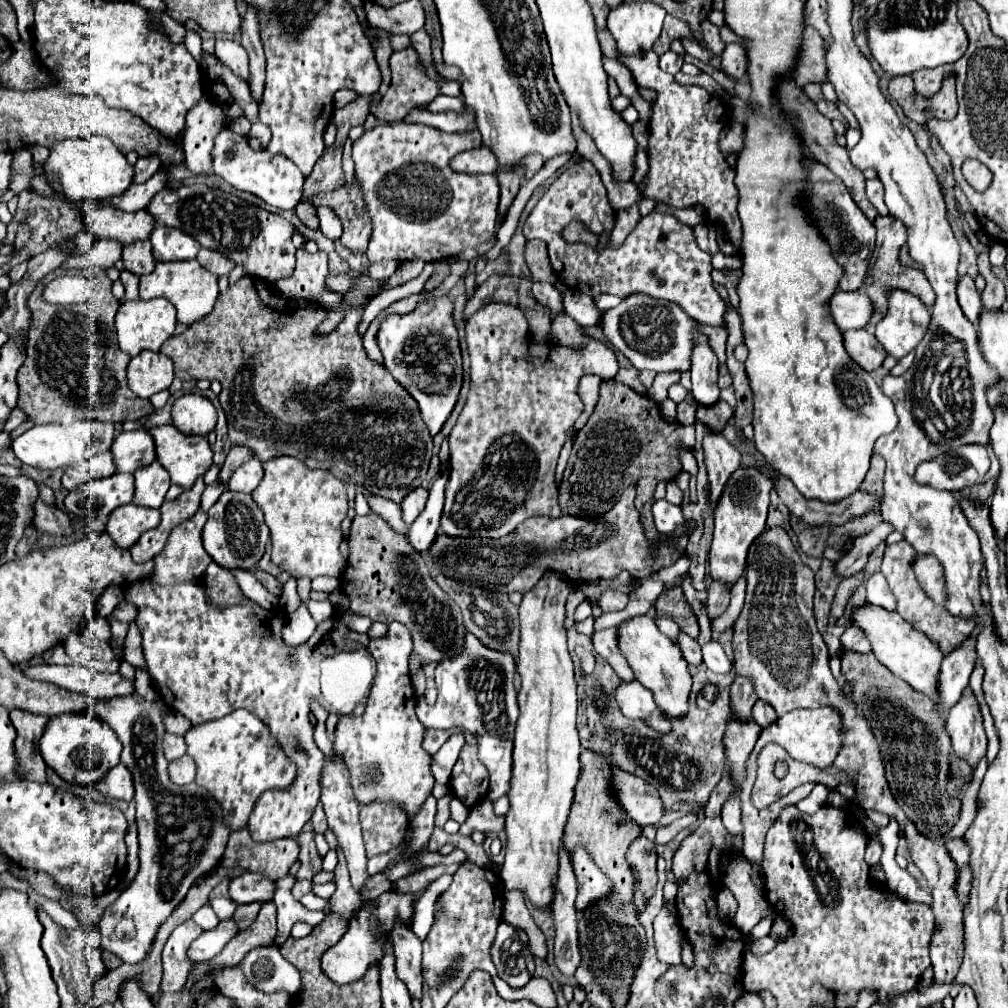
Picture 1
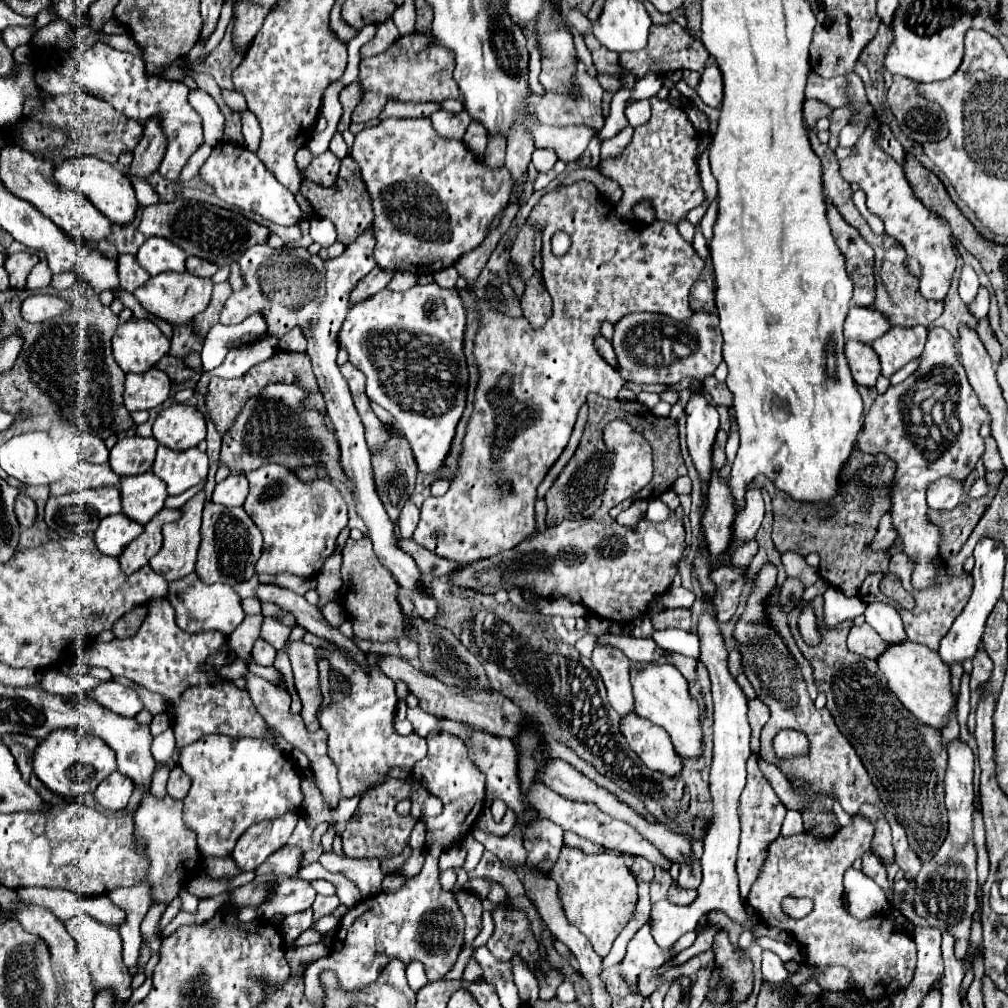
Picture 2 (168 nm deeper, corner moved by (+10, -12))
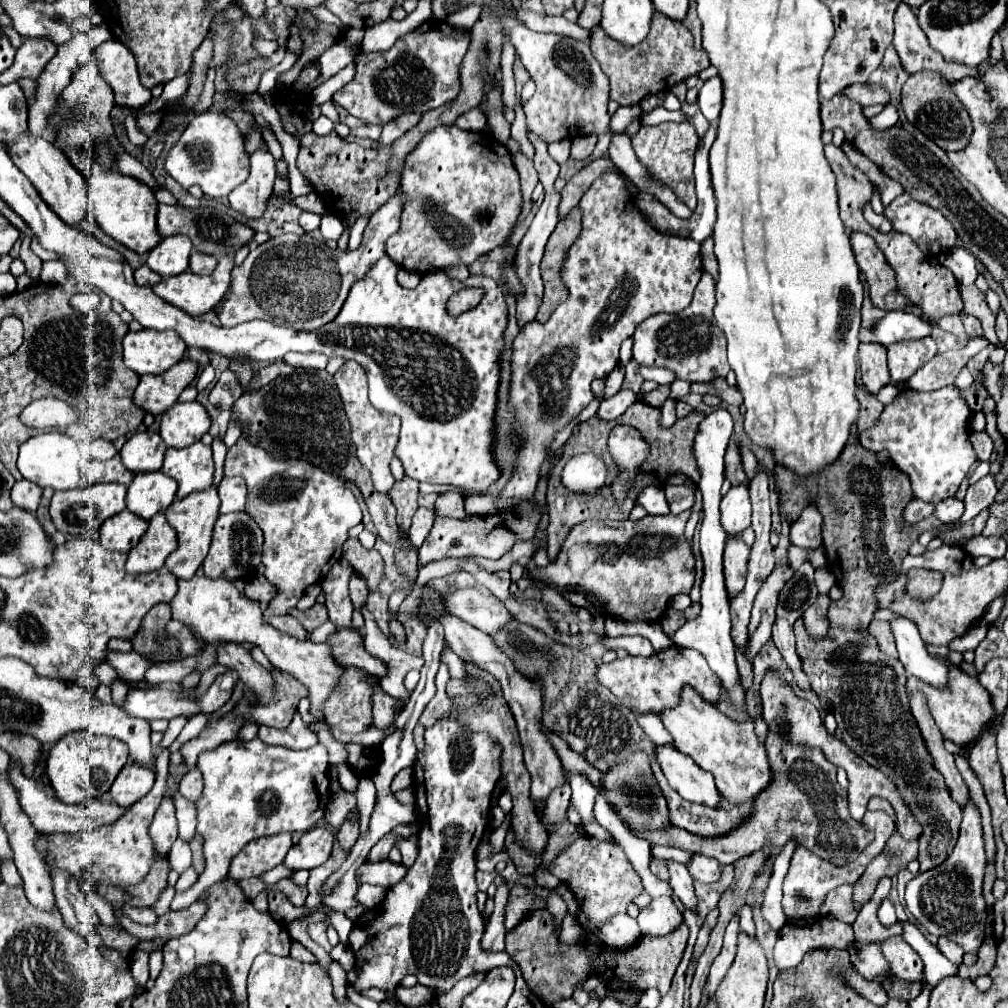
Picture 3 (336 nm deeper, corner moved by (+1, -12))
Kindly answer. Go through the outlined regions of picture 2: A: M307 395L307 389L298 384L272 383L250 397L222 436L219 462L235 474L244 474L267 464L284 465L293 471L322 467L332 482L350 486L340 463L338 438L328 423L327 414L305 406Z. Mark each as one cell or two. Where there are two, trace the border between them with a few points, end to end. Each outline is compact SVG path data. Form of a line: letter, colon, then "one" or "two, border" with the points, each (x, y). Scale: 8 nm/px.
A: one

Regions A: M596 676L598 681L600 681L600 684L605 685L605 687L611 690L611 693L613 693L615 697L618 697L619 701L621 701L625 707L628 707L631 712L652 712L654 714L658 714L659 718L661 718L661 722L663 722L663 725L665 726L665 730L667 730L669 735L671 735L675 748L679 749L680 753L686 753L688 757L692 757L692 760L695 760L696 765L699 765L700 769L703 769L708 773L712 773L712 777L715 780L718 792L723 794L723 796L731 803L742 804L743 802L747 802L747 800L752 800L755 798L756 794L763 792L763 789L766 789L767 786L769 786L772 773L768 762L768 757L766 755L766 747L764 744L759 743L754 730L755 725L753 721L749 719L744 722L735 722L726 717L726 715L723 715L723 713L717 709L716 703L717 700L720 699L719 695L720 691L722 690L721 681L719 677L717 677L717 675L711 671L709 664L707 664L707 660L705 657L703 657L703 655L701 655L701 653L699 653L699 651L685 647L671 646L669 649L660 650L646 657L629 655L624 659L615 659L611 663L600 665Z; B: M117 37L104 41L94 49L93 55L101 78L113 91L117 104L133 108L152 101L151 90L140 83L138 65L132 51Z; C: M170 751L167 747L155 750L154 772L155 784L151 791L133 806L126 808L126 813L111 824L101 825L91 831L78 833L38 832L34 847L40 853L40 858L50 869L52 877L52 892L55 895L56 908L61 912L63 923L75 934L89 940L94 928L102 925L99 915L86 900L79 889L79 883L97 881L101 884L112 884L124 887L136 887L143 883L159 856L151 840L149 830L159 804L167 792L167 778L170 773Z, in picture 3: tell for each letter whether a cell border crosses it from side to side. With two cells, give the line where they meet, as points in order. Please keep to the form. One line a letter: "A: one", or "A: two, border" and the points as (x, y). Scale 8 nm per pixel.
A: two, border (715, 704), (705, 701), (693, 687), (685, 685), (675, 704), (657, 713)
B: one
C: two, border (51, 872), (55, 869), (65, 870), (79, 882)

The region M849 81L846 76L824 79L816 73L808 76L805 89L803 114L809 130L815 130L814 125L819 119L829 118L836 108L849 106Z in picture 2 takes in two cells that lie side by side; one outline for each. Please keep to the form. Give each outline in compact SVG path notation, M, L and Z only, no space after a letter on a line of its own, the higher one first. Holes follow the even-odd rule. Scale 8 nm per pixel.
M812 73L808 76L805 98L822 101L835 110L844 107L844 105L849 106L851 99L847 93L847 88L849 88L849 81L846 76L824 79L816 73Z
M807 99L804 100L803 105L803 114L805 122L809 130L815 130L814 125L819 119L829 118L832 116L833 109L826 103L822 103L822 101L817 101L816 99Z

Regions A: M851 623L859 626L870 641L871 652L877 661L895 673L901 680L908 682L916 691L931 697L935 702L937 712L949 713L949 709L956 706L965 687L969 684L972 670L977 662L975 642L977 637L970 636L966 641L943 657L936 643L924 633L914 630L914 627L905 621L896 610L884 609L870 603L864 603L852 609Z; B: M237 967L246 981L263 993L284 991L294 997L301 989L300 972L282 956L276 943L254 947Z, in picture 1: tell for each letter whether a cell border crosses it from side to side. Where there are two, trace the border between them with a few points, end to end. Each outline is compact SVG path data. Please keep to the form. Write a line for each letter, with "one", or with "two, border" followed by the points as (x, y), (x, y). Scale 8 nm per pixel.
A: two, border (943, 657), (936, 674), (936, 702)
B: one

